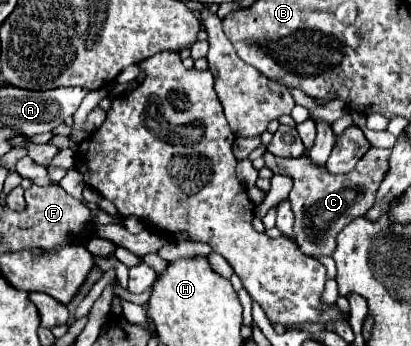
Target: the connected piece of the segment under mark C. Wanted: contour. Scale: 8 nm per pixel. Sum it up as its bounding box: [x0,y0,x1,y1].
[264,148,390,256]

